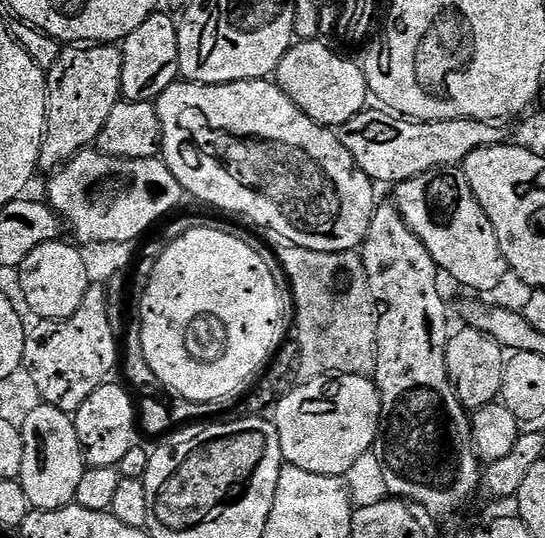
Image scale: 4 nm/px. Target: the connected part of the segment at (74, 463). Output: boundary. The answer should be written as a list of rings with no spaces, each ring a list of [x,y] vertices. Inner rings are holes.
[[[40,405],[22,419],[20,432],[24,448],[18,481],[26,489],[26,497],[33,508],[38,511],[56,511],[60,507],[73,506],[82,473],[86,470],[73,416],[57,407]]]

